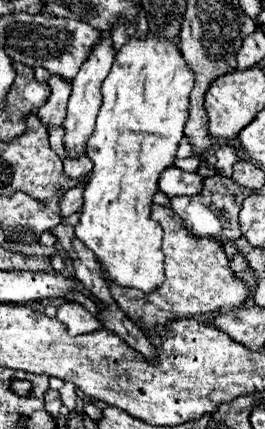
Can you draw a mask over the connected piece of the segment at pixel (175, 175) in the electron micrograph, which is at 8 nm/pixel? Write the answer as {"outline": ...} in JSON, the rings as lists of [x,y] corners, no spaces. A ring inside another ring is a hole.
{"outline":[[[172,166],[160,178],[160,192],[164,192],[168,198],[196,196],[202,192],[202,178],[196,172],[184,172]]]}

